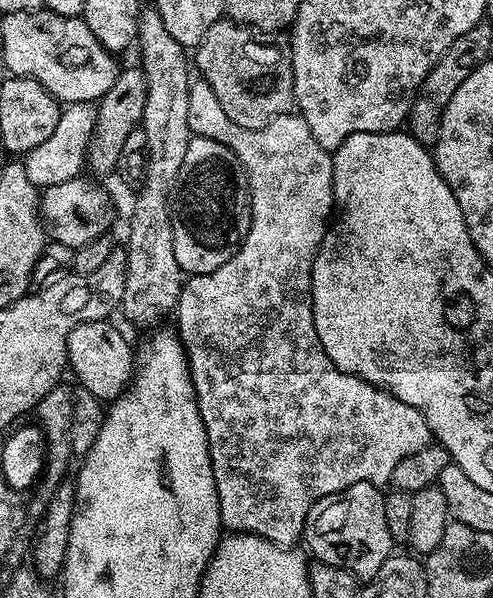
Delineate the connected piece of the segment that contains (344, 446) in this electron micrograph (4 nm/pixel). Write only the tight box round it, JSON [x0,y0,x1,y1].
[174,80,433,548]

